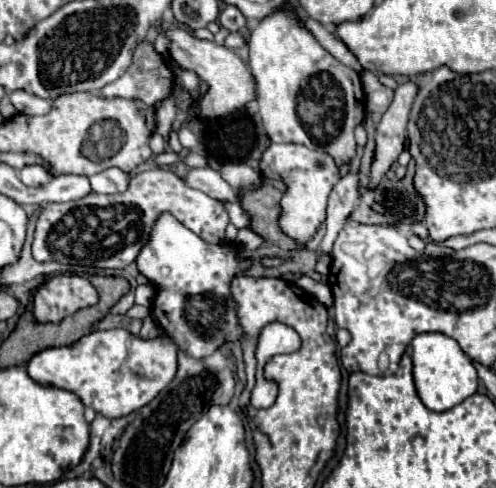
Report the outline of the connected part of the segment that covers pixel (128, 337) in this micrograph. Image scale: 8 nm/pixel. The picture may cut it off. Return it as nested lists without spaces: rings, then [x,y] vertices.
[[[126,328],[98,330],[82,336],[76,344],[64,348],[46,348],[28,362],[32,380],[70,390],[80,396],[84,406],[94,408],[104,418],[122,418],[144,408],[176,376],[178,348],[170,336],[160,332],[152,340],[130,334]]]

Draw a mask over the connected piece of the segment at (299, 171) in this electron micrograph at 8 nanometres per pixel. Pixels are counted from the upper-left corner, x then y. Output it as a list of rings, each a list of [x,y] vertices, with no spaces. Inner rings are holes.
[[[270,144],[260,156],[260,172],[264,178],[280,176],[280,180],[286,184],[286,192],[280,200],[280,216],[278,216],[280,230],[298,244],[310,242],[318,230],[318,222],[306,224],[306,210],[318,210],[318,208],[322,210],[320,206],[322,194],[328,194],[334,188],[334,184],[340,180],[332,156],[326,152],[314,152],[302,144]],[[318,162],[322,162],[324,166],[320,168]]]

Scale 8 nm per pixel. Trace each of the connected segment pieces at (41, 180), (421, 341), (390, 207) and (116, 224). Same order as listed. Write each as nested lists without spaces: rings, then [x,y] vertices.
[[[30,164],[26,168],[20,170],[20,180],[26,184],[26,186],[42,186],[50,180],[50,172],[46,172],[46,168],[42,168],[40,164]]]
[[[426,332],[418,334],[412,340],[412,372],[414,372],[414,384],[420,400],[426,408],[434,412],[444,412],[472,396],[478,388],[478,376],[476,368],[472,366],[470,358],[462,352],[456,340],[438,334],[438,332]]]
[[[414,162],[408,164],[404,180],[384,178],[376,190],[362,190],[358,208],[352,212],[350,220],[362,224],[400,224],[400,222],[422,222],[424,204],[412,186]]]
[[[148,170],[136,174],[122,194],[90,192],[80,200],[64,204],[46,204],[36,222],[32,256],[38,262],[62,262],[70,266],[126,268],[136,260],[148,242],[152,224],[162,212],[172,212],[184,226],[212,244],[224,242],[228,212],[222,202],[188,188],[180,176],[170,170]]]

